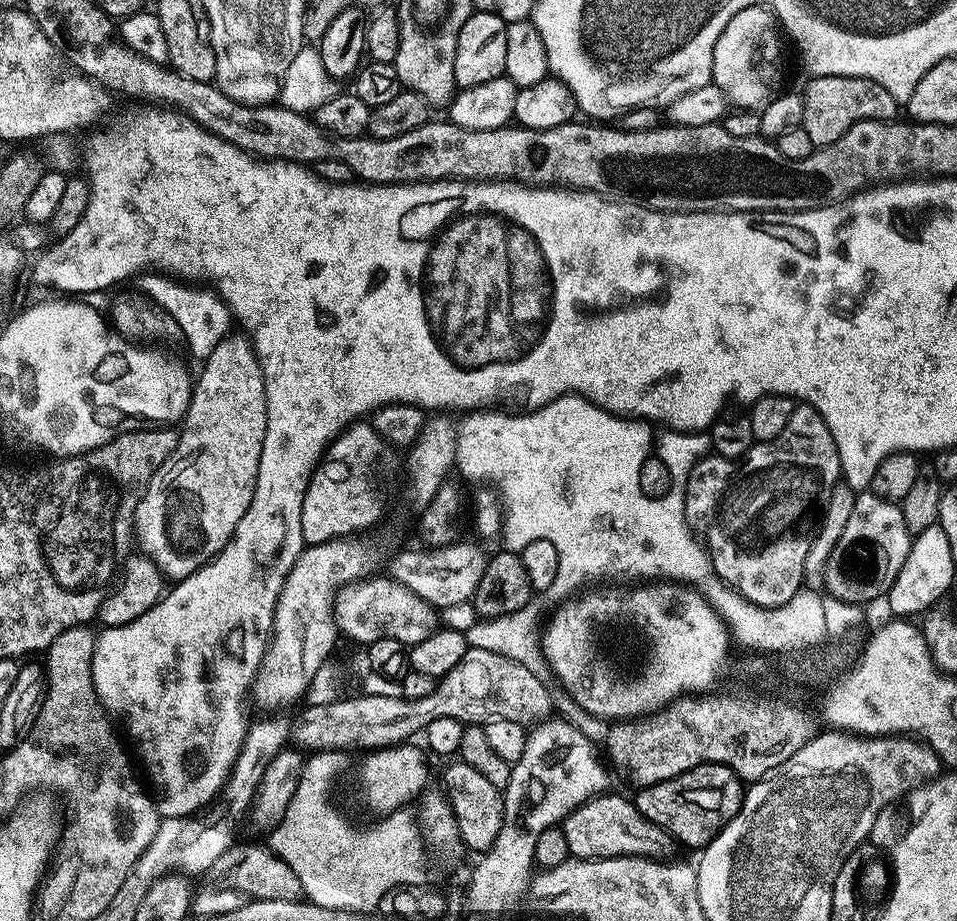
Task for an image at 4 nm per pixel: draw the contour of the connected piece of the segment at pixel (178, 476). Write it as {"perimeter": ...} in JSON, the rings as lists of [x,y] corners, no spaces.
{"perimeter":[[[247,335],[225,336],[214,354],[203,361],[200,377],[197,375],[192,389],[188,414],[178,432],[176,449],[161,464],[156,465],[144,497],[137,506],[134,534],[144,546],[143,555],[153,560],[169,581],[179,582],[194,574],[230,542],[242,514],[250,510],[254,486],[258,482],[258,462],[266,438],[266,390],[260,360]]]}

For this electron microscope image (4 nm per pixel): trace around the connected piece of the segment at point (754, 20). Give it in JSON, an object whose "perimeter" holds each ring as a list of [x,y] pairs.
{"perimeter":[[[746,4],[726,24],[722,37],[715,43],[712,82],[731,93],[739,109],[759,109],[771,97],[771,88],[780,72],[780,42],[776,28],[778,32],[778,21],[767,7]]]}

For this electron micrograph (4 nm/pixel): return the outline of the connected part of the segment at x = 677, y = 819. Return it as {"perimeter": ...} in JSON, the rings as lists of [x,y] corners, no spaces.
{"perimeter":[[[699,764],[694,770],[686,770],[669,780],[652,784],[649,788],[641,788],[634,796],[636,809],[650,822],[664,829],[669,837],[689,844],[695,850],[703,849],[713,838],[736,817],[744,801],[745,785],[742,783],[735,770],[724,764]]]}

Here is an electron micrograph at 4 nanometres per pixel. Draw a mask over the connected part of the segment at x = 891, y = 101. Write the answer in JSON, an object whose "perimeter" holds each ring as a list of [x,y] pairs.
{"perimeter":[[[812,76],[809,79],[808,89],[803,89],[804,122],[802,127],[806,134],[810,134],[810,142],[817,148],[830,146],[830,142],[838,142],[850,126],[863,120],[897,119],[898,105],[896,99],[878,82],[870,78],[857,76]]]}

